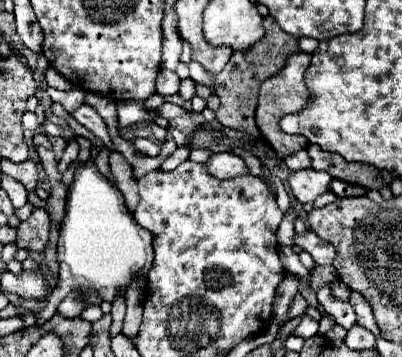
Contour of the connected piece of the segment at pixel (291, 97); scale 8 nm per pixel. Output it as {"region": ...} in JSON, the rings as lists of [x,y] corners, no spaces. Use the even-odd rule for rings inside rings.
{"region":[[[297,52],[297,54],[289,56],[289,62],[285,62],[285,66],[277,74],[267,78],[261,84],[261,90],[259,90],[259,102],[257,102],[257,110],[255,110],[255,120],[257,120],[259,132],[267,138],[267,142],[283,158],[291,156],[291,154],[295,154],[295,152],[299,152],[299,150],[303,150],[307,146],[305,136],[285,134],[281,130],[281,126],[279,126],[279,118],[285,116],[285,114],[299,112],[305,106],[309,94],[307,94],[307,88],[305,88],[305,82],[303,82],[303,74],[305,74],[309,62],[311,62],[311,56],[307,52]]]}

